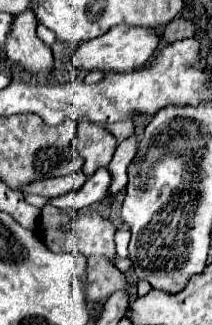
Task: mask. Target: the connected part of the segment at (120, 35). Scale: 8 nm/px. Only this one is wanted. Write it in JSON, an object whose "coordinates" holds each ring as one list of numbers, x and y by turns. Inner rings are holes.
{"coordinates":[[115,25,105,35,79,45,75,51,75,63,85,71,99,69,103,73,127,73,127,71,135,71,135,69,143,67,147,61,151,61,157,47,159,47,159,35,155,29]]}

